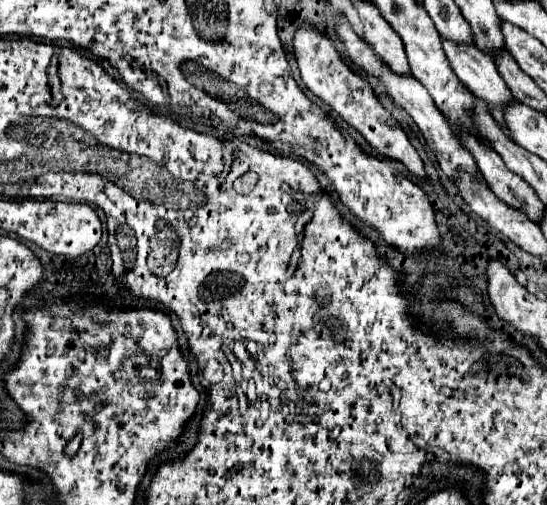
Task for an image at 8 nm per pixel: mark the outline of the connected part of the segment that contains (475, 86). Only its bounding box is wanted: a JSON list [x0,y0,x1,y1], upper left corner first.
[441,39,513,107]

